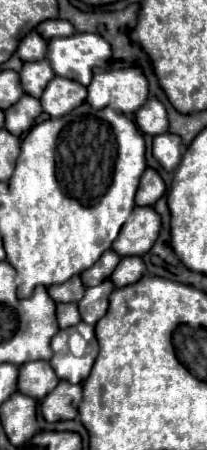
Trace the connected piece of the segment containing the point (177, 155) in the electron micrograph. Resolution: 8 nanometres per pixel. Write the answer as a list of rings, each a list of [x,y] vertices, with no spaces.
[[[172,132],[154,136],[152,154],[164,166],[164,170],[172,172],[180,164],[180,158],[182,158],[182,138]]]

